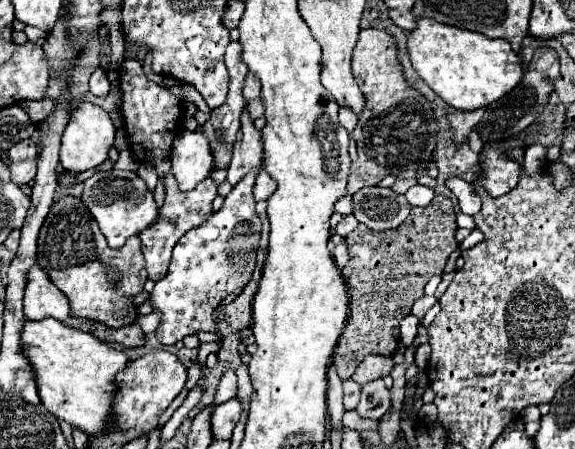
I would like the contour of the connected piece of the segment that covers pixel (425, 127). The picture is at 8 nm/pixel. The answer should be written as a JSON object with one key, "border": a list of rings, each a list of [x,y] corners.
{"border":[[[378,28],[360,30],[352,56],[352,72],[366,96],[366,108],[350,134],[352,168],[346,188],[346,194],[350,196],[364,186],[380,184],[388,174],[398,176],[404,170],[416,170],[436,150],[438,136],[432,102],[406,80],[392,34]]]}

